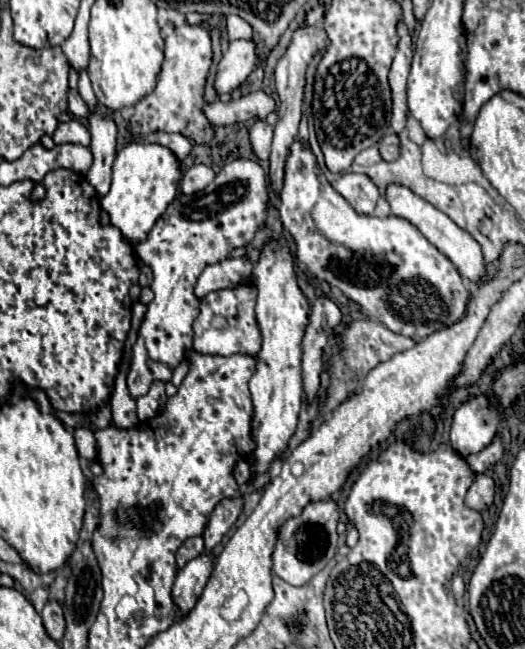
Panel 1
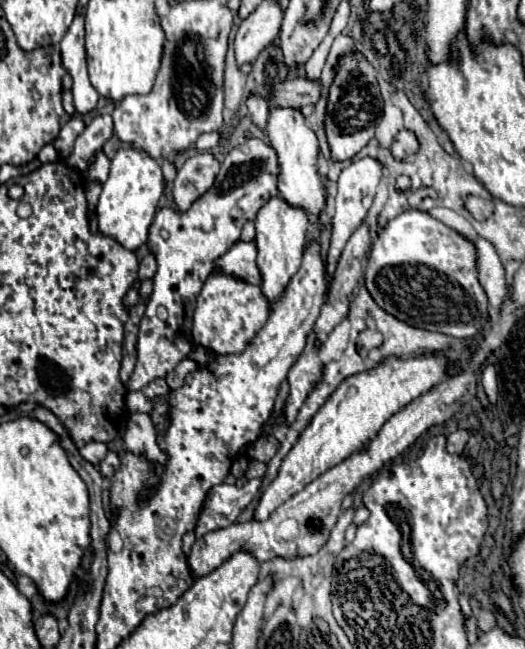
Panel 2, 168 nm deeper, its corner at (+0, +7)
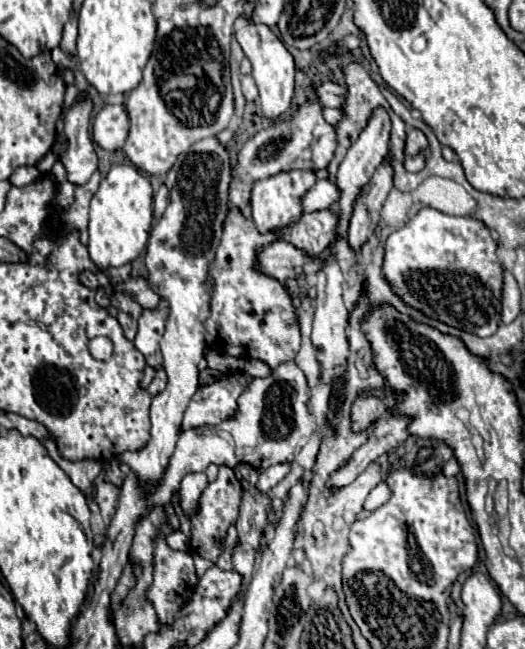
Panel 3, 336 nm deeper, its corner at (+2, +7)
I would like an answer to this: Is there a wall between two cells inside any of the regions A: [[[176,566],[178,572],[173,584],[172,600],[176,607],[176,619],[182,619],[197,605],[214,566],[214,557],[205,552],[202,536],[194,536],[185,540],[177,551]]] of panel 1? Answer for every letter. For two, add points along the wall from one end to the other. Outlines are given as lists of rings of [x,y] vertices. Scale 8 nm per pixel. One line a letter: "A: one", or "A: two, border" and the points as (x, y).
A: two, border (204, 552), (191, 559), (178, 570)

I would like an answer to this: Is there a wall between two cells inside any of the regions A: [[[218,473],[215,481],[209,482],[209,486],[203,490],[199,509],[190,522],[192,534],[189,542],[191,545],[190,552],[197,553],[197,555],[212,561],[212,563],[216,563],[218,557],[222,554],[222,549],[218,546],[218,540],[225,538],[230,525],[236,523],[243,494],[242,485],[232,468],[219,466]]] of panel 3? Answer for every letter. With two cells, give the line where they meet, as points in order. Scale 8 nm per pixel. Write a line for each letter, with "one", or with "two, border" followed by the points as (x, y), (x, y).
A: one

